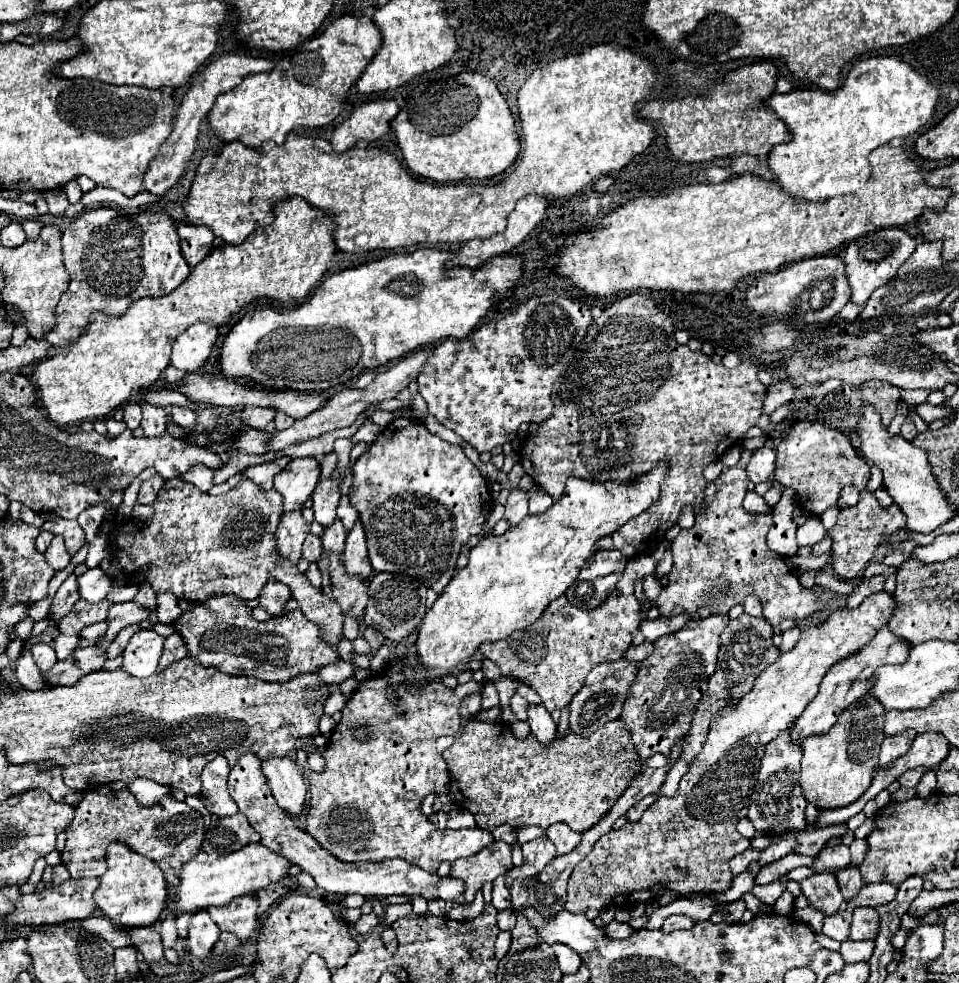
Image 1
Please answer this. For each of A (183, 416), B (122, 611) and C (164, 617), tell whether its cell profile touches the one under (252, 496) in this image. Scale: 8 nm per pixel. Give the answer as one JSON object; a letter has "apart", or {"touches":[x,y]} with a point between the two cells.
{"A":"apart","B":"apart","C":{"touches":[169,591]}}

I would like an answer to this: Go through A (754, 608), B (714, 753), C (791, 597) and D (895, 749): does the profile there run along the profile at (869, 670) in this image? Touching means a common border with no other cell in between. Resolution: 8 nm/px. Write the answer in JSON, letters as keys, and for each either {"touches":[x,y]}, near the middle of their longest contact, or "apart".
{"A":"apart","B":{"touches":[829,669]},"C":"apart","D":"apart"}

